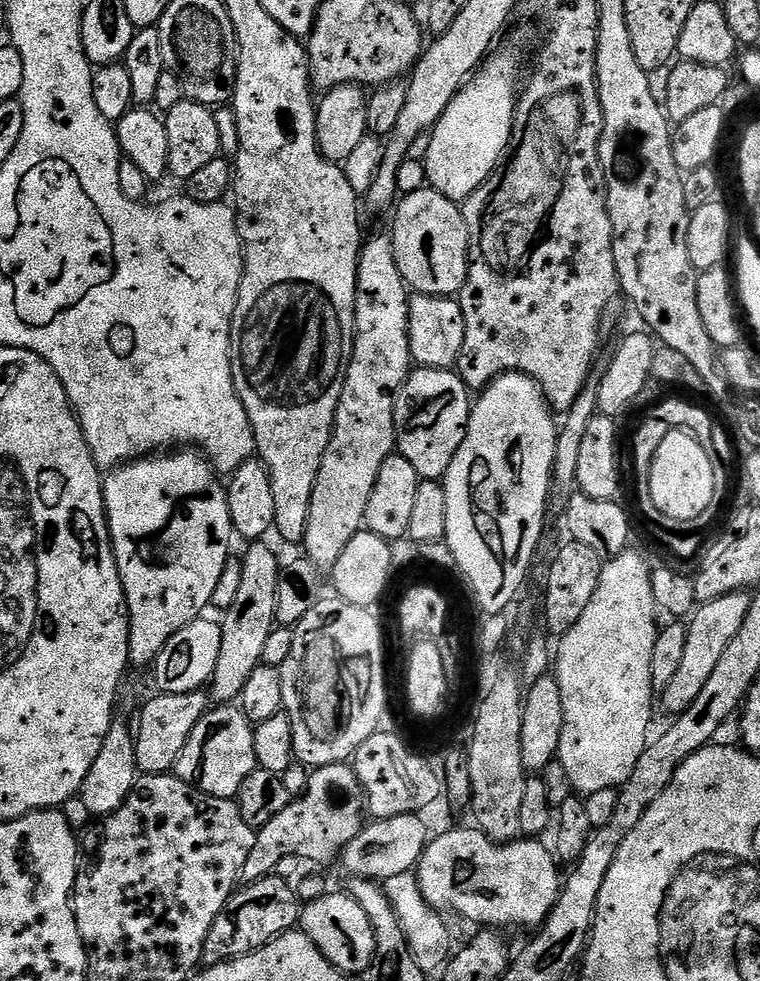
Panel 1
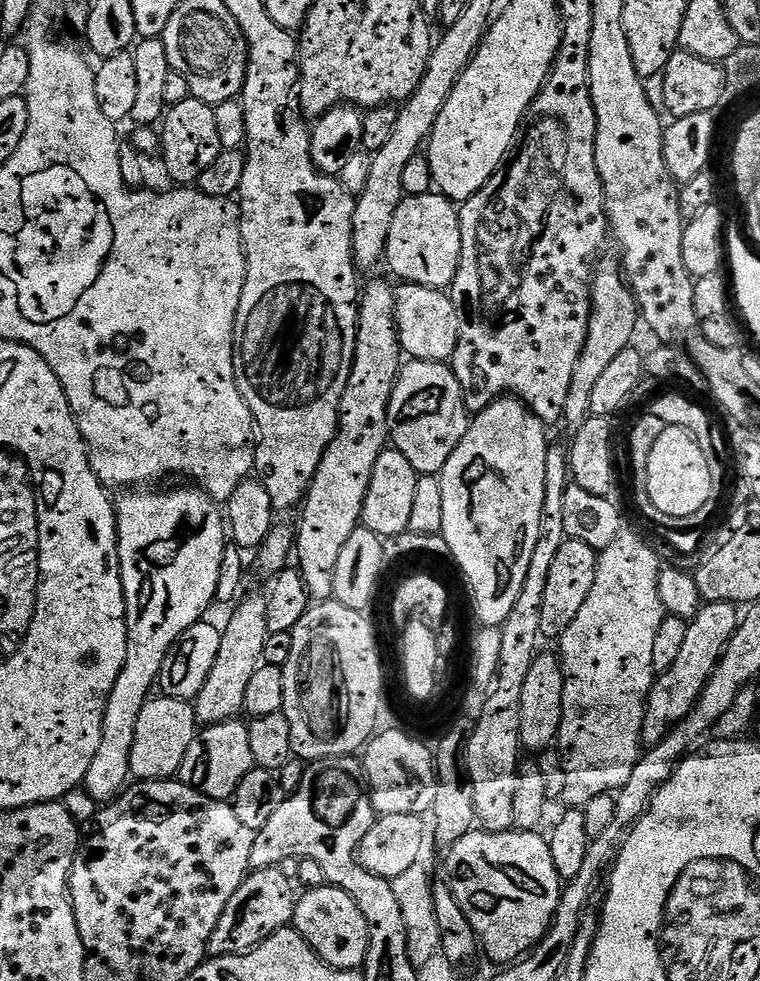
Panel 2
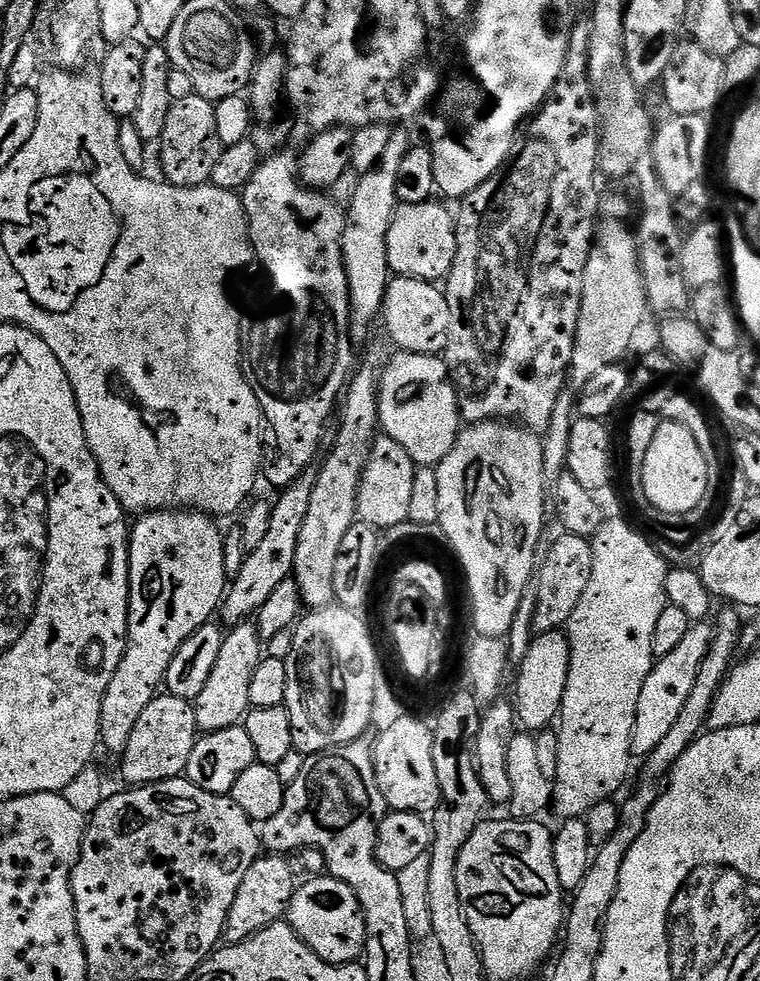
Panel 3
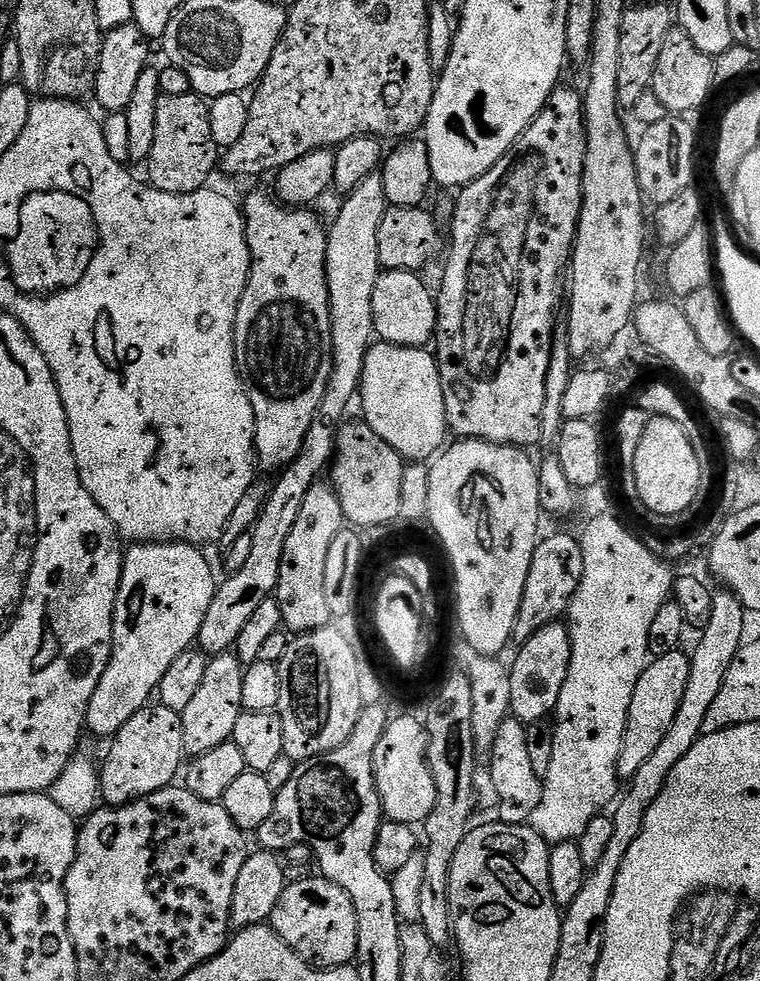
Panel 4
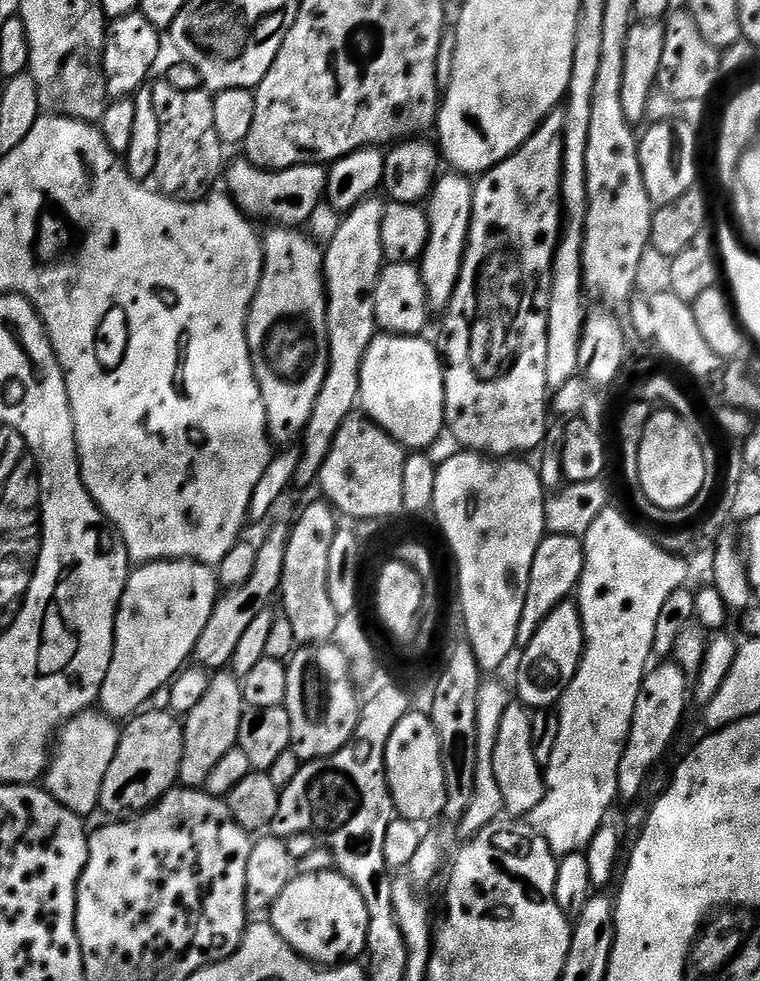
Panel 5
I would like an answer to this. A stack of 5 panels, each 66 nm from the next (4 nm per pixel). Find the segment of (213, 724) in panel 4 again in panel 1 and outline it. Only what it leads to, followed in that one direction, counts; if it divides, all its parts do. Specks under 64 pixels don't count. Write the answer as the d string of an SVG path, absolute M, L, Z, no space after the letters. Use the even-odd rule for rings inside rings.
M264 542L247 545L248 553L242 556L241 586L233 604L223 613L222 650L218 650L218 666L214 666L210 681L211 699L220 706L239 701L242 686L246 686L250 674L261 665L266 638L270 638L276 624L276 595L282 564L276 561L275 554L266 545Z

